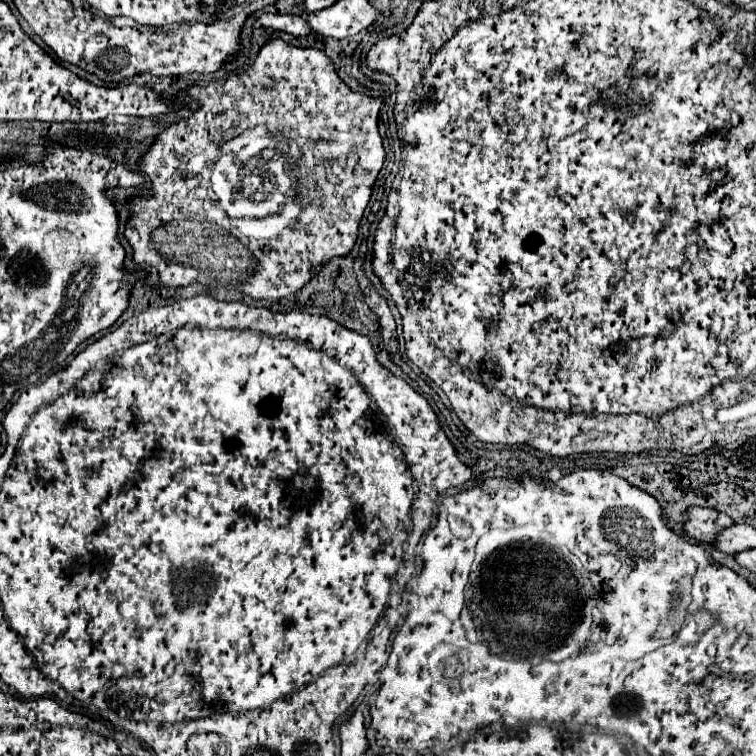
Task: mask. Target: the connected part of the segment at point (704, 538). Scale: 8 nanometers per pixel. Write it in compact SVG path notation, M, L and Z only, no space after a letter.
M693 506L693 508L689 508L689 520L685 524L685 534L697 542L715 544L719 532L733 524L735 522L727 514L721 514L713 508Z

